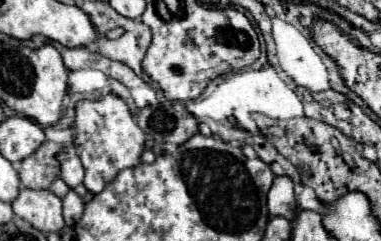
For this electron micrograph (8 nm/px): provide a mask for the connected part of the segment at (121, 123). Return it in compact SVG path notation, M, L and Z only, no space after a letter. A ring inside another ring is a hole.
M107 93L99 99L83 99L75 107L75 123L73 123L73 147L77 157L85 169L83 185L91 193L101 193L103 187L127 167L135 167L141 161L141 153L145 149L145 133L135 123L127 103L115 95Z

